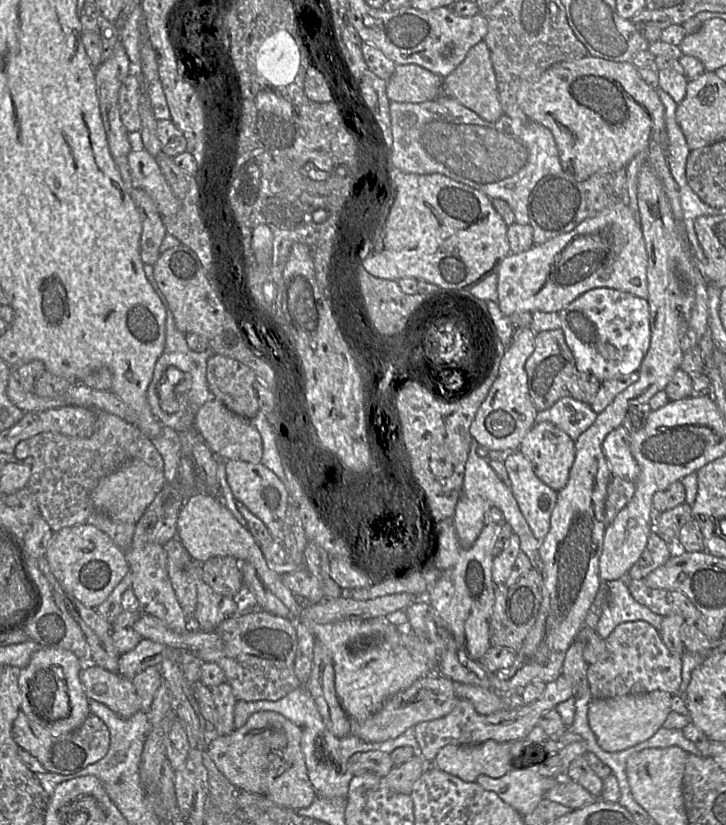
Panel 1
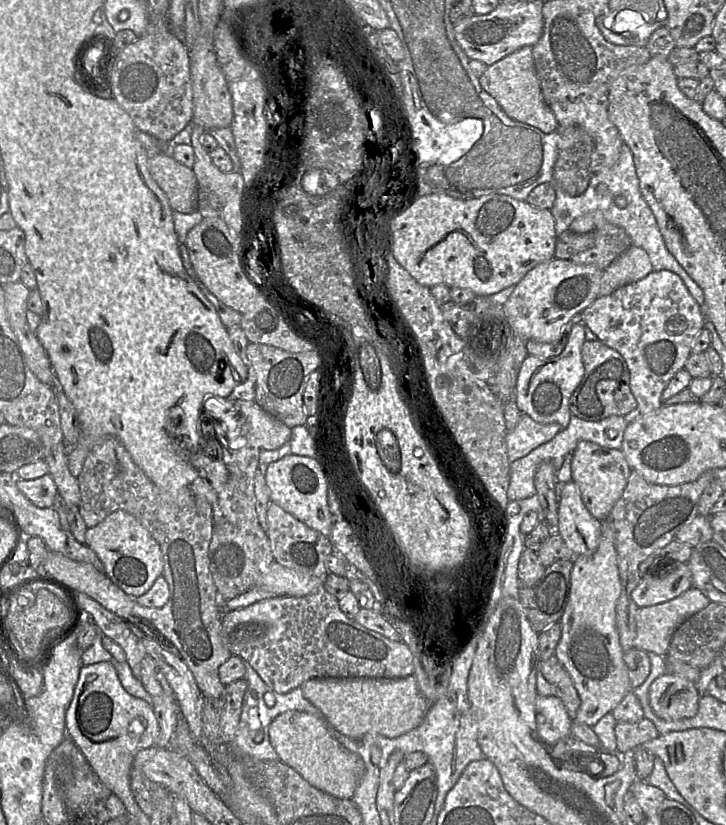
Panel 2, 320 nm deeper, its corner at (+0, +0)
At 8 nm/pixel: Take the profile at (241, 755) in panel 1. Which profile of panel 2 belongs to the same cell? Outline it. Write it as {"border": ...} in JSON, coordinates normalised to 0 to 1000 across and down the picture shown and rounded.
{"border":[[[395,862],[383,867],[371,879],[371,898],[386,922],[409,935],[417,944],[438,958],[468,968],[483,968],[501,935],[496,916],[477,908],[466,897],[464,890],[442,869],[413,862]]]}

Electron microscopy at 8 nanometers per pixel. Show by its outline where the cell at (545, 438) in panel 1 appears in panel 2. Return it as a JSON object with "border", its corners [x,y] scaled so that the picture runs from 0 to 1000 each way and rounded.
{"border":[[[800,535],[787,552],[787,579],[798,592],[803,611],[825,632],[836,630],[846,611],[855,604],[871,571],[858,548],[817,536]]]}

